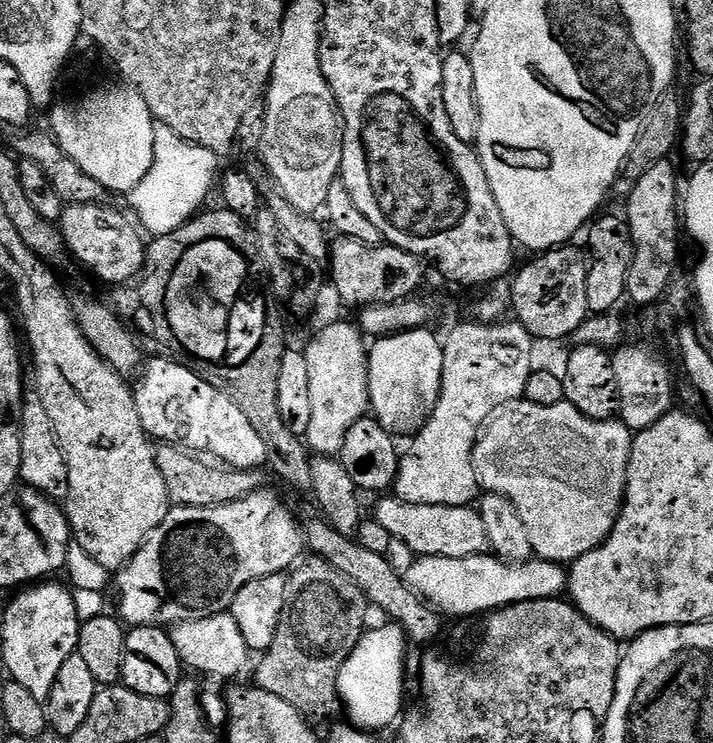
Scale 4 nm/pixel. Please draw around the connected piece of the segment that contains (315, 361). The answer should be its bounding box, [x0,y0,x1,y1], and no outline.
[303,323,370,457]

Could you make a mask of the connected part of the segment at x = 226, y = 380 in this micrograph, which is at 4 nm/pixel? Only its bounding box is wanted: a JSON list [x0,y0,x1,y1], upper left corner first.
[110,206,312,494]

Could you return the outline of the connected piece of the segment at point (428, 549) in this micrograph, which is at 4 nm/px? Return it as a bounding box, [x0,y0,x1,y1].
[376,498,489,558]

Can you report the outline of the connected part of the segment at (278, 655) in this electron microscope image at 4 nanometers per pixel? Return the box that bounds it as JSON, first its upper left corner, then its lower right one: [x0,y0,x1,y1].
[254,558,370,722]

